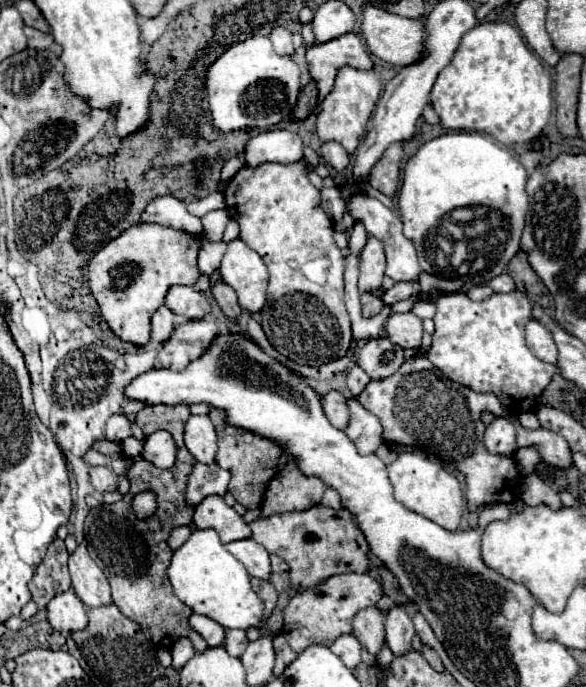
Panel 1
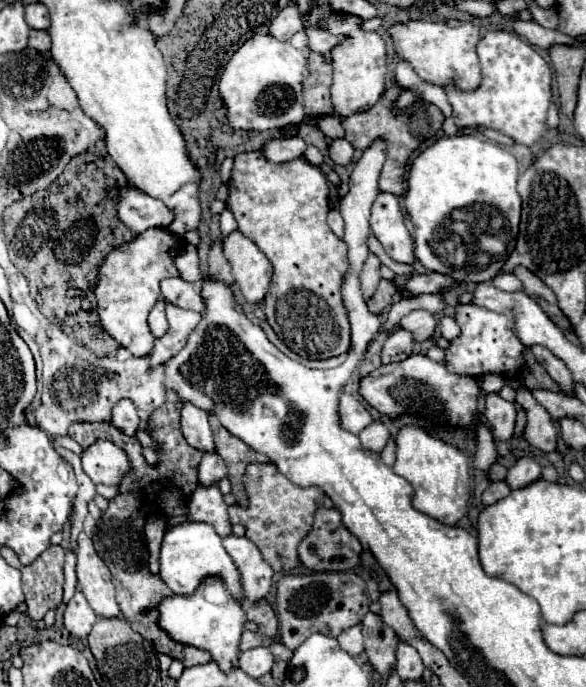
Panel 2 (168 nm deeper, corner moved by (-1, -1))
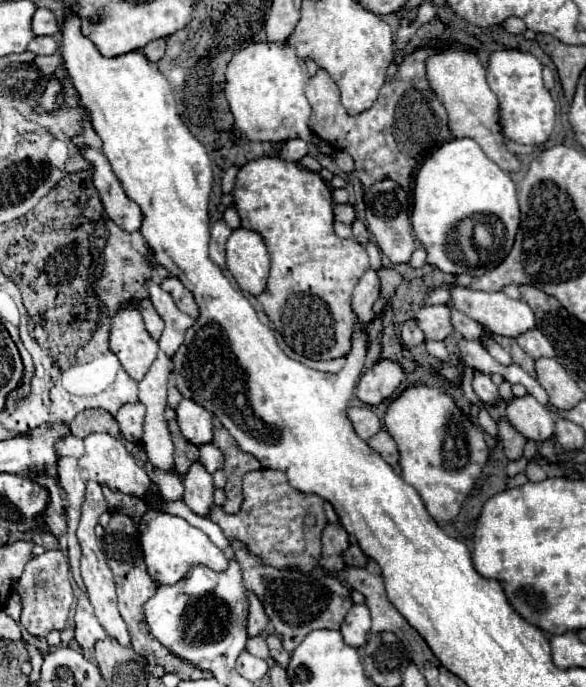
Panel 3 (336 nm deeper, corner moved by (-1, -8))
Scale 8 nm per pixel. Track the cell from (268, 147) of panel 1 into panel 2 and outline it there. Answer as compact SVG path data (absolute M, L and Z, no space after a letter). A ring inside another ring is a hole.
M292 136L292 138L274 138L274 140L268 140L262 148L262 154L266 160L270 162L288 162L288 160L294 160L294 158L300 158L306 150L306 142L298 136Z

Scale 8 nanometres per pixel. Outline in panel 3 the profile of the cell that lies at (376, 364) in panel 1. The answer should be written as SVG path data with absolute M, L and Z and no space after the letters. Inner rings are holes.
M406 319L406 321L402 323L402 333L400 333L400 337L402 337L402 345L404 345L404 347L414 347L414 345L424 343L424 333L420 331L416 319Z

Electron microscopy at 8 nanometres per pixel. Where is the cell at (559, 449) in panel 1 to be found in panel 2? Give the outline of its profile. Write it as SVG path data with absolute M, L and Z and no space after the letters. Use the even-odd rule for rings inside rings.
M526 388L518 390L516 402L526 410L526 416L528 416L528 424L524 432L526 442L542 452L554 452L558 434L550 414L534 400L534 396Z

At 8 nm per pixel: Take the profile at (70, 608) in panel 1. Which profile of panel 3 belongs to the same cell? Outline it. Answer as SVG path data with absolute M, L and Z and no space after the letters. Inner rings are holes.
M82 595L82 597L78 599L74 621L76 621L76 641L78 641L80 647L86 649L86 651L90 651L96 641L108 637L108 633L106 633L106 631L102 629L102 625L98 623L98 619L96 619L96 615L94 615L94 609L92 609L92 603L88 601L86 595Z

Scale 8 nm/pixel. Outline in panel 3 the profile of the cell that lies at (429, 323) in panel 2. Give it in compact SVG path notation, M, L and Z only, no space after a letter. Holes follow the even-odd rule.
M432 305L432 307L422 307L416 315L418 325L422 327L426 339L436 339L444 341L452 331L452 321L450 321L450 307L448 305Z

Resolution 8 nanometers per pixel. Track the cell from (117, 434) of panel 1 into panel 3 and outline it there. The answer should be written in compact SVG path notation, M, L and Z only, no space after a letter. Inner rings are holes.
M136 401L136 403L126 403L120 407L120 411L116 413L116 421L120 425L120 431L124 435L126 441L130 443L138 443L142 439L142 423L144 423L144 413L146 407Z

